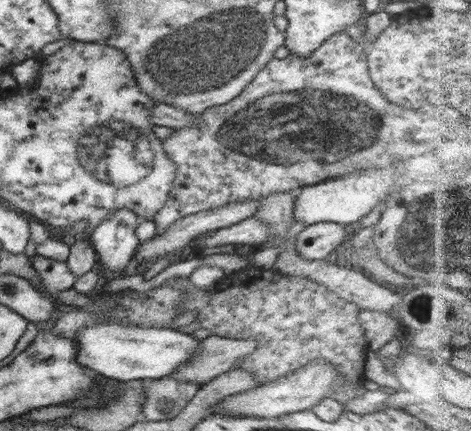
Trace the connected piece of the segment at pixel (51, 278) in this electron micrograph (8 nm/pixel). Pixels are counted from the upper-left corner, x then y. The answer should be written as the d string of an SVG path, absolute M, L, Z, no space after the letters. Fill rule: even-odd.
M36 254L32 257L31 264L42 279L41 286L44 287L44 291L48 290L55 295L58 291L74 287L77 277L71 273L66 262L58 262Z

